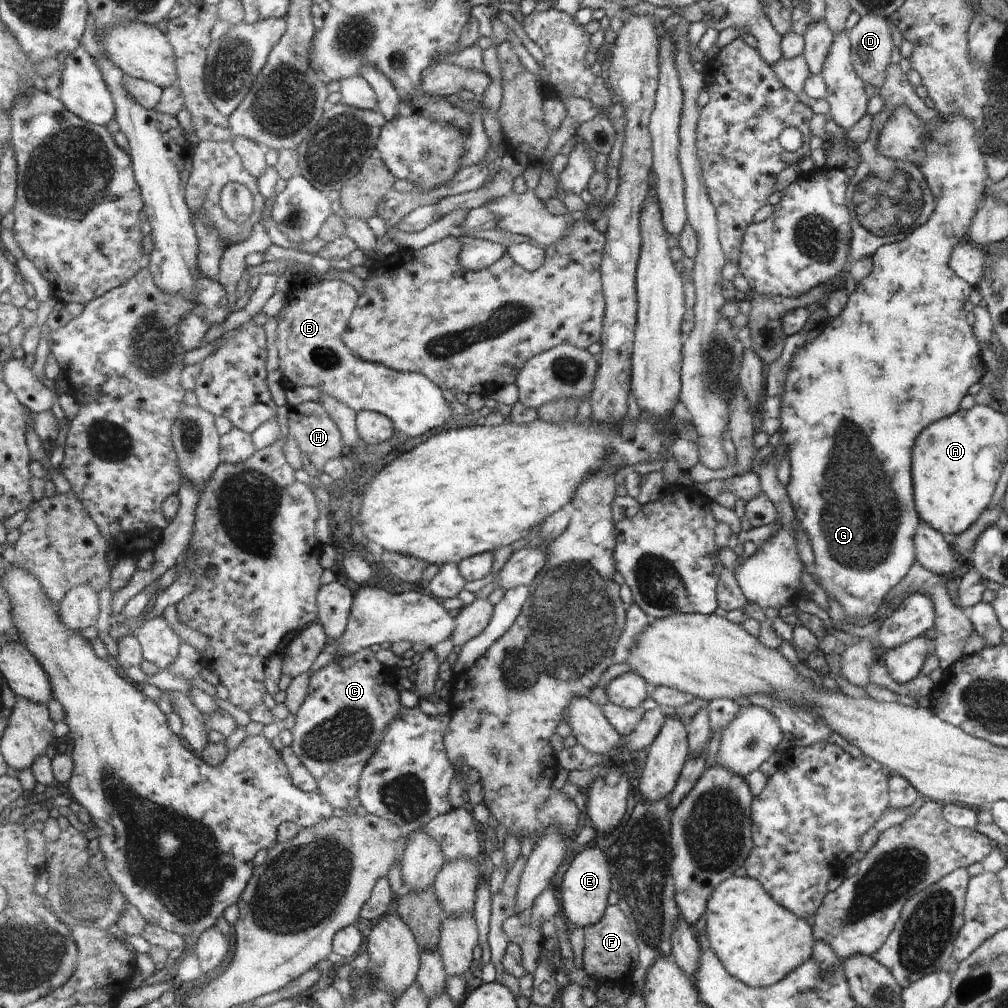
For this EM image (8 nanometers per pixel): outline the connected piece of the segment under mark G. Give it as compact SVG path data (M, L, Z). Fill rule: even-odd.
M901 104L895 106L891 116L887 116L887 120L885 120L885 124L883 124L883 128L881 128L881 132L875 140L875 150L877 150L879 156L887 160L901 159L903 162L915 164L915 168L923 175L933 198L933 210L931 210L929 218L925 223L917 226L915 230L909 232L903 240L881 245L875 250L872 254L870 271L856 283L856 288L847 296L846 307L835 318L827 320L827 324L815 340L803 344L803 348L799 348L795 352L793 360L789 362L787 374L783 378L783 392L779 396L780 422L777 431L780 434L781 443L786 446L783 456L787 458L787 464L789 464L789 482L784 486L785 492L787 492L789 504L793 509L794 519L801 524L813 551L817 585L827 594L826 596L833 598L841 606L846 620L869 618L869 616L875 614L877 606L881 604L887 592L903 580L903 576L907 574L909 567L915 561L913 532L916 532L919 518L913 500L910 448L914 438L924 427L957 412L959 400L969 393L968 388L975 382L979 382L986 371L980 357L980 340L973 336L975 327L967 325L965 321L966 312L963 311L963 304L967 301L972 287L957 278L947 264L951 250L959 242L967 240L967 228L969 228L969 224L975 216L975 211L985 194L988 179L985 164L983 164L983 156L979 152L975 128L967 120L967 116L961 116L959 112L955 112L955 116L947 116L947 120L941 118L939 124L932 125L931 128L923 128L923 126L925 126L923 120L919 120L909 108L905 108Z

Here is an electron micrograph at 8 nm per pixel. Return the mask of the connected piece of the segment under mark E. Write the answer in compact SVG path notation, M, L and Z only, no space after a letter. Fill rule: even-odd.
M587 848L580 852L570 863L564 874L560 893L562 896L563 917L572 926L583 929L595 926L603 920L606 910L610 906L607 902L612 890L612 866L605 852L599 848Z

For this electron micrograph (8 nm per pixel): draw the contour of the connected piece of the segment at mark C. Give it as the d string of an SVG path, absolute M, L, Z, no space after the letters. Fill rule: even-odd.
M370 649L349 656L337 655L327 666L310 673L309 694L295 715L295 724L291 729L292 748L319 783L320 794L330 801L336 811L343 814L351 806L353 798L359 796L363 770L383 740L383 734L402 711L400 690L396 686L398 677L396 669L381 664Z

